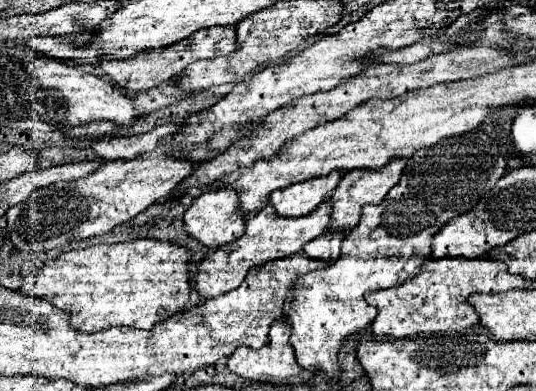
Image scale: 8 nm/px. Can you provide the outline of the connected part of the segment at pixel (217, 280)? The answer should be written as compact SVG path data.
M325 200L315 212L311 212L309 216L301 216L297 220L283 220L281 216L277 216L273 212L273 206L265 206L261 208L261 212L257 212L255 216L251 214L245 222L245 232L241 238L237 238L235 242L231 242L229 246L217 248L215 252L211 252L205 260L199 262L199 270L195 276L195 292L199 294L201 302L217 298L229 290L239 288L239 284L243 282L245 274L255 268L261 266L269 260L277 260L277 258L287 258L291 254L297 254L305 242L321 236L325 232L325 224L329 224L329 200Z

